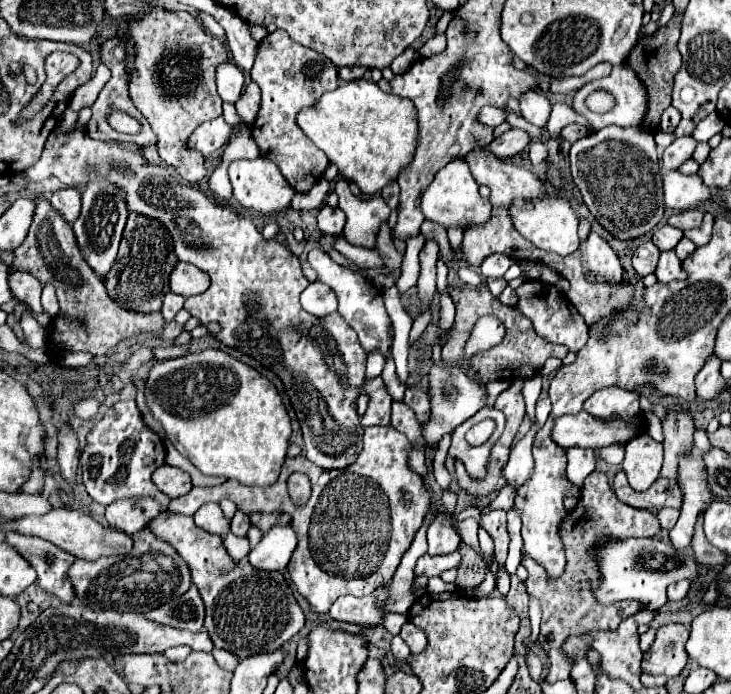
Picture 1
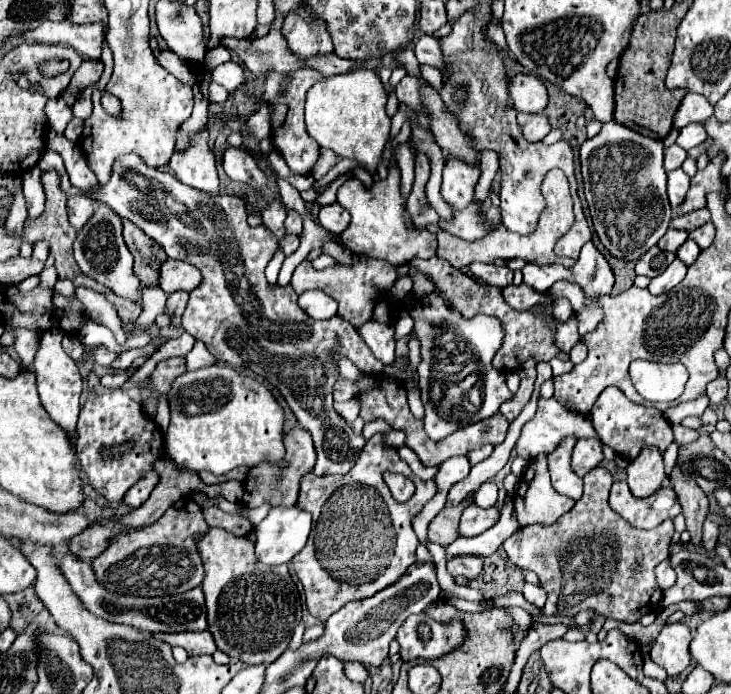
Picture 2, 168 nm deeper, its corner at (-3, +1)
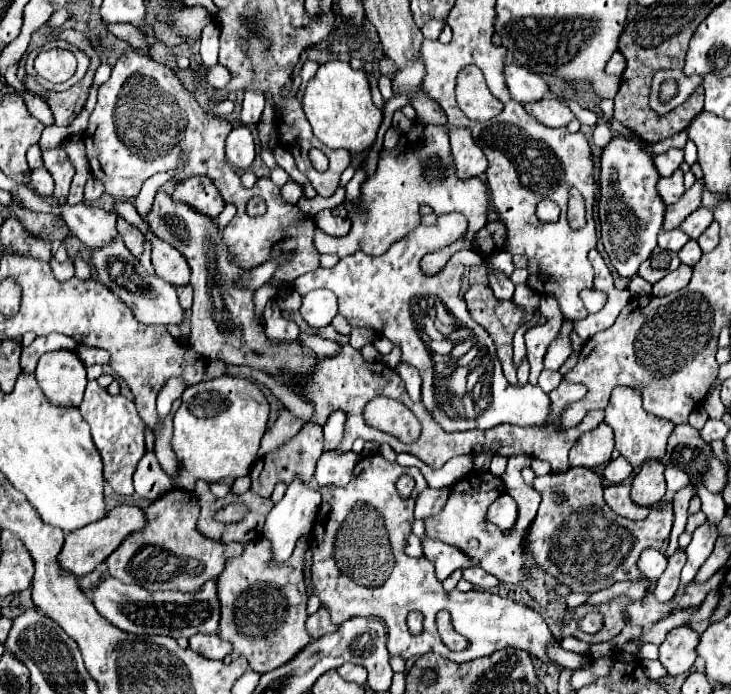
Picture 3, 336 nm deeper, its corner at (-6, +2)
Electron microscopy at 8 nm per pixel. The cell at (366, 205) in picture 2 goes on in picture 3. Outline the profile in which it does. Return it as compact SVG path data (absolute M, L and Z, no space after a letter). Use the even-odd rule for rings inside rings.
M420 121L412 123L408 133L400 135L400 141L394 149L382 149L378 167L372 177L362 187L360 207L368 209L366 213L352 215L352 229L344 237L330 237L324 233L316 233L316 249L320 253L332 253L338 257L352 255L354 251L362 249L368 255L382 255L388 251L392 243L406 237L414 227L420 223L418 207L422 203L434 207L434 213L440 216L450 211L462 213L468 219L468 229L462 239L448 245L439 251L426 254L420 261L420 268L426 276L433 276L443 269L448 260L460 249L472 249L472 237L486 225L486 211L488 211L488 189L478 179L472 177L470 181L460 181L456 177L456 169L452 165L452 153L448 135L442 125L424 125Z

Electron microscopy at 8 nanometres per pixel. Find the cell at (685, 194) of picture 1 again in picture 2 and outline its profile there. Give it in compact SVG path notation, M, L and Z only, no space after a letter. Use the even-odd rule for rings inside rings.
M677 168L667 174L667 194L671 206L679 206L685 200L689 186L691 186L691 176L687 176L683 168Z

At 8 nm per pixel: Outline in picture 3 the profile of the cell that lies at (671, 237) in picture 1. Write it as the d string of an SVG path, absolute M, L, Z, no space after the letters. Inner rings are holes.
M672 229L658 235L658 245L668 251L678 251L688 243L688 235L682 229Z

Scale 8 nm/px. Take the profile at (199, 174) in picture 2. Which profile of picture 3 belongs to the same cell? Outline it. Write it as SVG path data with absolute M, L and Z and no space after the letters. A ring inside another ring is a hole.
M208 177L186 179L184 183L180 183L174 189L172 199L184 201L184 205L192 205L192 209L196 209L212 219L216 219L224 209L224 201Z

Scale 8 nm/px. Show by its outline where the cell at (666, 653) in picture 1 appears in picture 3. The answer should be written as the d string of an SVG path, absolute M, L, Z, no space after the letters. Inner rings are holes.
M680 625L666 635L664 643L660 645L660 663L668 675L682 675L690 671L696 661L698 643L700 635L688 625Z

